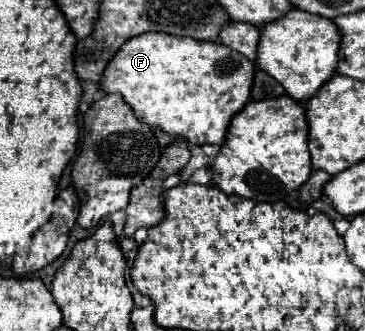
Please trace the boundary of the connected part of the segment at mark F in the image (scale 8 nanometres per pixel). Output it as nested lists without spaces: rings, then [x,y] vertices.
[[[146,31],[134,39],[128,39],[106,65],[100,89],[104,93],[118,93],[130,105],[134,115],[150,127],[158,127],[172,137],[182,137],[194,145],[220,145],[226,139],[226,129],[234,113],[238,113],[250,97],[254,79],[254,63],[238,51],[220,43],[196,41],[184,35],[166,35]]]

